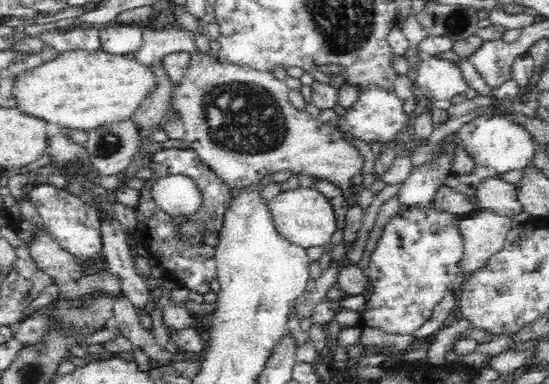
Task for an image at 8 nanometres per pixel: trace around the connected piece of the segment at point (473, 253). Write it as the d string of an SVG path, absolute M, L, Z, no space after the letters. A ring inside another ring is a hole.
M482 208L474 210L469 216L462 216L456 222L462 238L462 256L456 273L468 278L481 269L488 257L504 246L508 232L513 228L512 223L510 217Z

